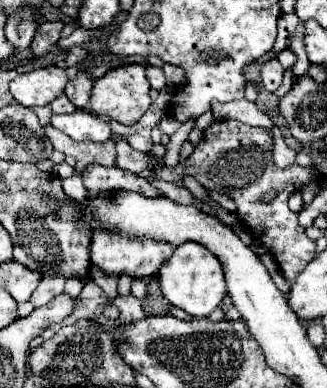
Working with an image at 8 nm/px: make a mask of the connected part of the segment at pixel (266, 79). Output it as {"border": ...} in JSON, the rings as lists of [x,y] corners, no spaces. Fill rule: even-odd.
{"border":[[[271,58],[267,60],[263,66],[261,66],[261,84],[265,90],[269,92],[275,92],[279,86],[281,86],[281,80],[283,80],[283,66],[279,64],[277,58]]]}

